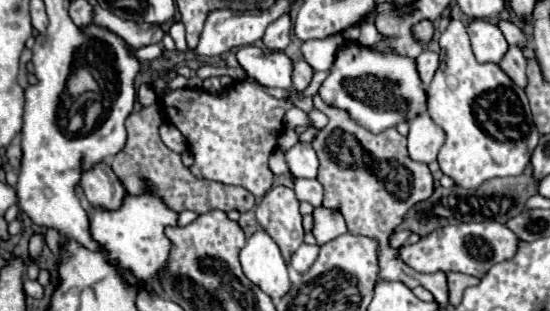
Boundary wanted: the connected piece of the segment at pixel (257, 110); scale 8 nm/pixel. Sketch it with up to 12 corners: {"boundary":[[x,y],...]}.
{"boundary":[[235,82],[165,92],[195,178],[269,192],[293,104]]}

